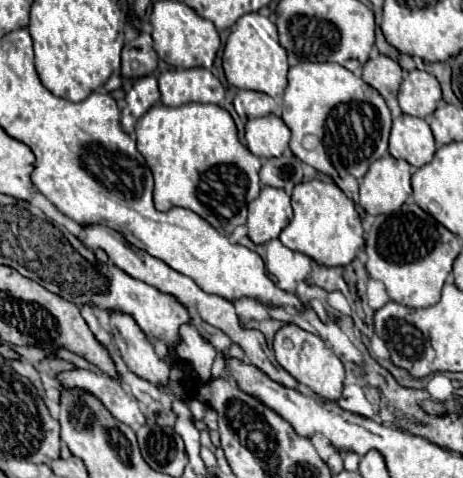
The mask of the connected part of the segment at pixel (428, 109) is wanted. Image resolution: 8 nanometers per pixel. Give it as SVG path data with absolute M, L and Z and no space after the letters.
M410 71L408 77L400 85L398 103L402 113L414 115L414 117L428 117L434 113L438 103L442 101L440 83L434 75L426 71Z

